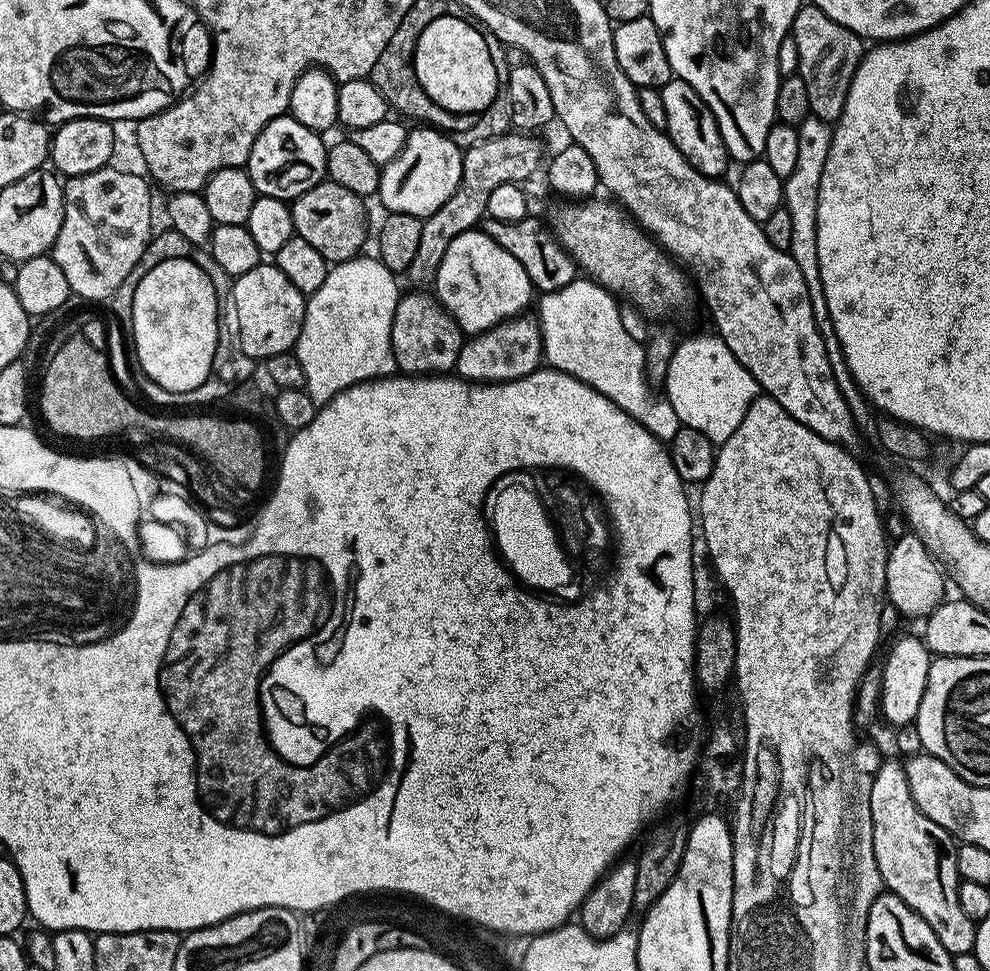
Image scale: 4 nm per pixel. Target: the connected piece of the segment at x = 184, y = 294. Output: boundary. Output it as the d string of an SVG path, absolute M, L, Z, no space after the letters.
M195 259L162 261L158 266L154 267L154 270L150 270L142 278L134 292L132 321L134 322L134 344L140 344L140 360L144 360L144 368L148 368L148 372L152 372L152 376L156 376L156 380L160 380L160 384L164 384L164 390L169 390L170 388L192 388L192 384L206 384L208 379L204 377L204 372L208 372L208 360L216 360L216 345L219 342L218 302L216 301L214 286L211 285L210 278Z

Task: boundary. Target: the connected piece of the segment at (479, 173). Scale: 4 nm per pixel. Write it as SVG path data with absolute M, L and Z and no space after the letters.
M511 130L504 136L492 137L480 141L476 145L467 145L463 149L464 161L462 162L462 178L458 182L458 190L434 210L434 214L423 217L422 238L414 258L410 261L406 279L412 283L416 290L431 285L436 278L438 266L442 266L442 258L446 250L458 234L473 231L485 219L490 193L497 186L503 184L523 185L536 172L536 167L545 159L546 151L543 143L532 134L525 134L519 130Z

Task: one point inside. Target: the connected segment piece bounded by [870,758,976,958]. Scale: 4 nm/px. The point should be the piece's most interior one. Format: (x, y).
(917, 859)

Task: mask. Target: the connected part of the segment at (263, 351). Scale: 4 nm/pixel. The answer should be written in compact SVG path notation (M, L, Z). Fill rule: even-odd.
M262 262L254 266L254 270L235 277L232 281L232 296L235 309L238 310L236 339L240 351L251 356L256 362L263 362L274 354L282 354L295 349L304 321L306 296L298 290L298 286L294 286L294 282L290 282L290 278L286 278L286 274L282 274L282 270L277 268L275 263Z

